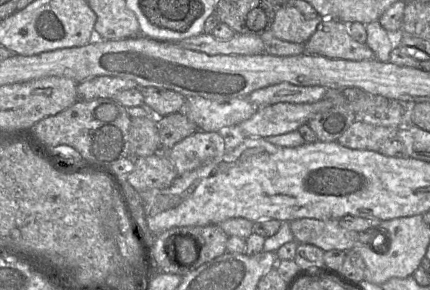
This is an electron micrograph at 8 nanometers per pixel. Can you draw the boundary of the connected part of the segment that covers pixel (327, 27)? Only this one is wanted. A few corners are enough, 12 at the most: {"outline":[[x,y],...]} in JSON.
{"outline":[[324,19],[304,54],[351,61],[375,59],[348,25]]}

